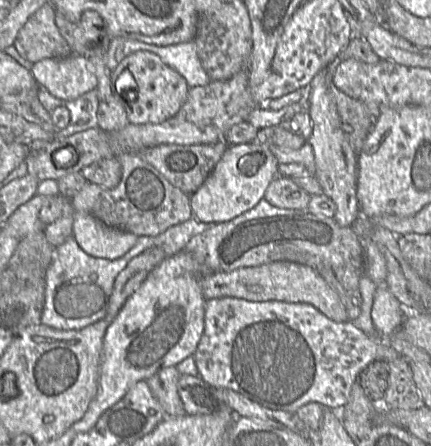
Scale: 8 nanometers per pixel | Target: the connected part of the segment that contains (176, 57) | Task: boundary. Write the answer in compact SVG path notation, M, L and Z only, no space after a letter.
M194 40L169 46L145 44L149 52L158 55L166 65L177 71L189 88L205 86L211 81L201 64Z

